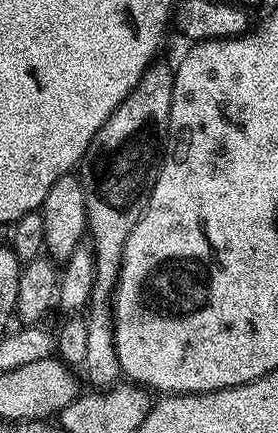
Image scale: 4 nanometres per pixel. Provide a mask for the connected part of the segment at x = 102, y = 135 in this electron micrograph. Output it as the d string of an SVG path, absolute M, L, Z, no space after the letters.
M163 60L156 61L143 73L143 79L137 88L111 113L105 124L93 136L87 153L77 170L77 176L83 181L85 204L87 205L87 228L89 242L95 252L95 287L91 290L89 311L91 318L86 319L89 328L87 352L81 367L81 374L87 377L88 387L110 388L120 381L121 371L117 352L115 351L115 320L113 317L113 291L119 277L119 268L123 264L125 240L129 240L129 232L141 220L145 208L149 204L149 196L153 192L153 184L157 184L159 167L163 161L163 148L167 140L169 112L173 104L173 80L175 71Z

